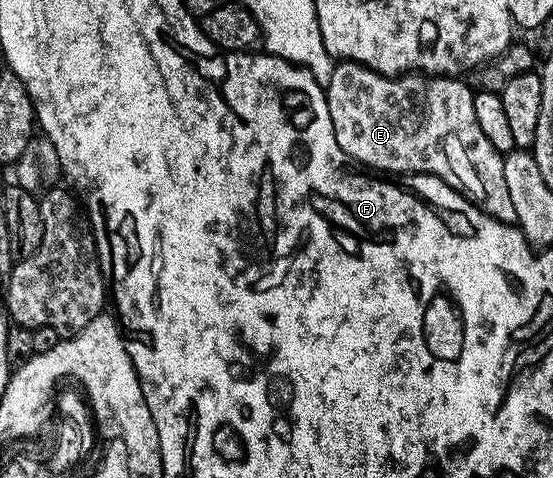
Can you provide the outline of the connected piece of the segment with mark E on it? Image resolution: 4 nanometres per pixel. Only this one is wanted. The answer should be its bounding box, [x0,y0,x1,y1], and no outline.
[324,60,516,224]

